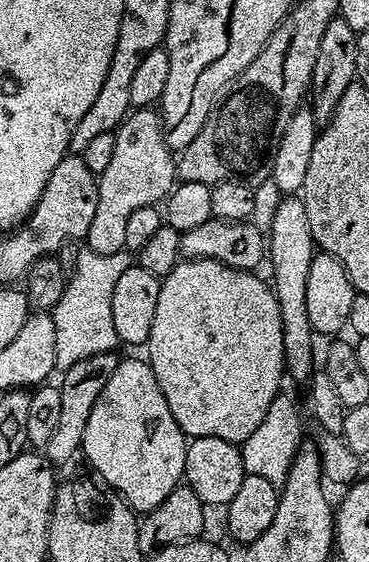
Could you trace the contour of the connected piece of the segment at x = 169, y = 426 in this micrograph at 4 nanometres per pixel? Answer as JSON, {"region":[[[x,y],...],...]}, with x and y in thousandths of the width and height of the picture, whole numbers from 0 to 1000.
{"region":[[[333,635],[314,662],[293,669],[282,698],[271,698],[260,719],[249,719],[249,740],[238,740],[238,762],[228,762],[217,808],[225,817],[233,813],[236,826],[257,836],[252,842],[312,872],[358,906],[404,911],[423,906],[496,856],[509,779],[507,774],[482,779],[485,765],[455,726],[455,712],[444,712],[444,698],[434,698],[434,683],[423,683],[423,669],[404,642]]]}

